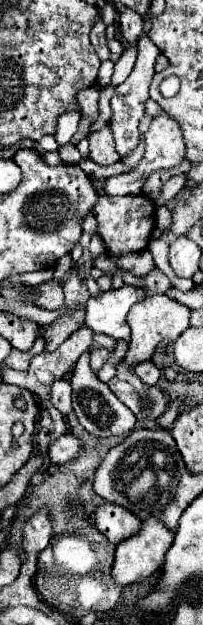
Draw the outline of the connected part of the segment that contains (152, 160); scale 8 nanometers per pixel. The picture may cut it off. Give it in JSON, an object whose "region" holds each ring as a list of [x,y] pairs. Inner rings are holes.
{"region":[[[165,112],[153,118],[149,132],[143,136],[145,154],[139,162],[139,168],[147,168],[147,172],[173,168],[185,160],[185,144],[179,124],[169,118]]]}

